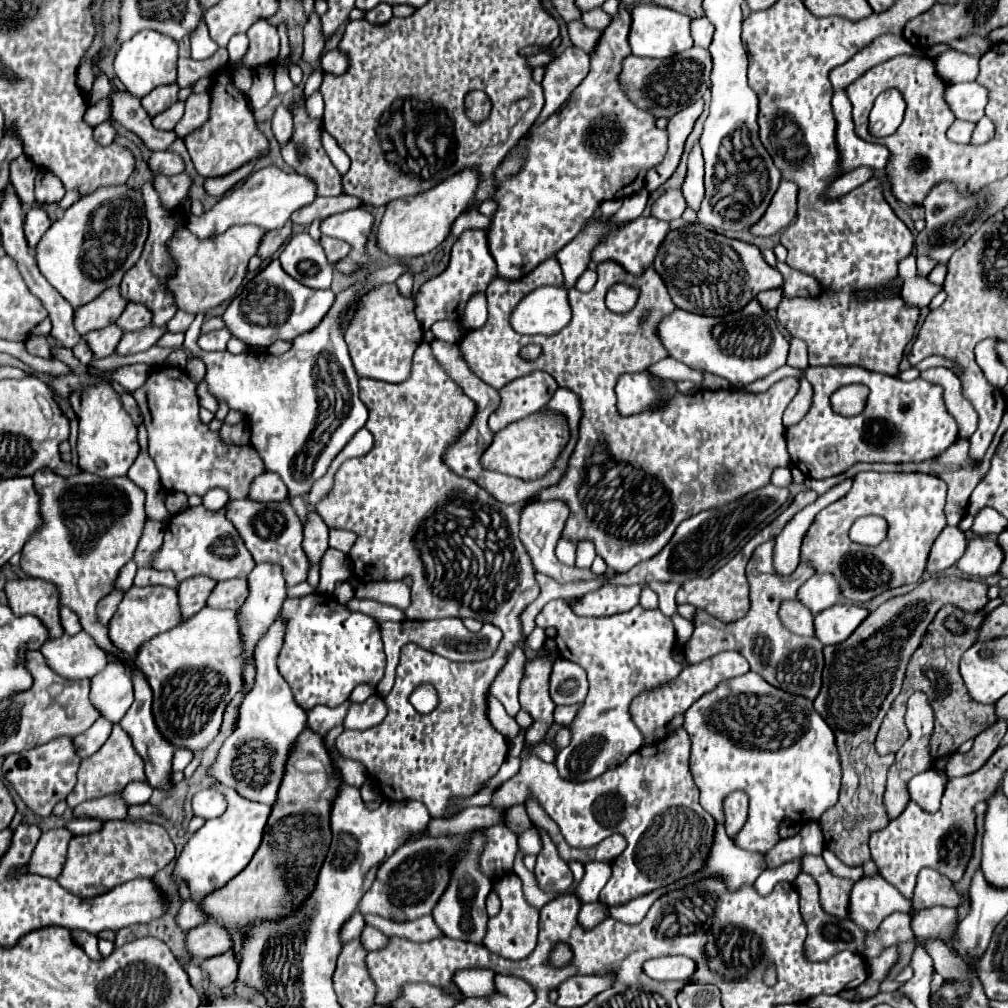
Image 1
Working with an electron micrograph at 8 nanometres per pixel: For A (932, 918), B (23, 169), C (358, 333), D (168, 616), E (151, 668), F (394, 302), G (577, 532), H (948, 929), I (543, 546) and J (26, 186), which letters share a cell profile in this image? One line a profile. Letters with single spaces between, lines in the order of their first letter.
A H
B J
C F
D
E
G
I

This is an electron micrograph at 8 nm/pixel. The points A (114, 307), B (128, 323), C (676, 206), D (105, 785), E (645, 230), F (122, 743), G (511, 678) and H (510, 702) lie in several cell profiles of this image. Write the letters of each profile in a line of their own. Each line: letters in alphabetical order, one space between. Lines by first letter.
A
B
C
D F
E
G H

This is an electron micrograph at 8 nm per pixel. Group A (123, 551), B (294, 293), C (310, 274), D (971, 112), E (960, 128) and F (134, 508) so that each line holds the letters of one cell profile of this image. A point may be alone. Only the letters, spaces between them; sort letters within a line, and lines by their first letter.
A F
B
C
D
E

